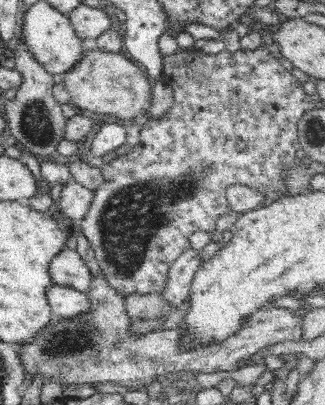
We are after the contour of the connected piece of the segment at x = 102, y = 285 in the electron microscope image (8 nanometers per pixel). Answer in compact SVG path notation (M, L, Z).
M100 274L95 276L91 283L92 289L88 292L90 310L72 319L53 318L36 337L33 342L19 346L19 356L29 379L31 374L40 372L43 376L51 378L51 381L67 384L83 384L83 382L115 382L119 386L140 386L144 388L153 382L154 376L162 377L179 370L189 370L195 373L208 373L217 370L237 370L238 363L251 359L257 352L275 344L287 341L301 341L304 329L304 316L296 315L295 311L281 306L271 306L261 311L255 311L254 315L244 324L244 327L229 339L221 343L207 345L194 351L181 351L181 327L177 330L157 330L142 337L129 337L129 322L131 317L125 313L124 297L108 283L107 277Z

